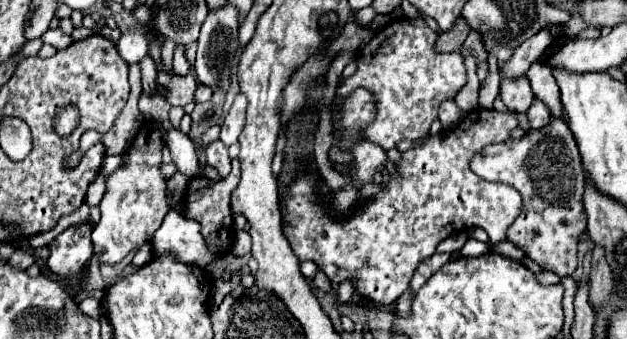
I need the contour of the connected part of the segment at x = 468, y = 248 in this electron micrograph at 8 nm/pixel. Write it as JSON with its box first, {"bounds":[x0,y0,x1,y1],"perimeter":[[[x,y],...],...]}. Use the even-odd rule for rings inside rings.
{"bounds":[461,239,489,257],"perimeter":[[[469,239],[469,241],[463,245],[461,255],[463,255],[463,257],[481,257],[481,255],[485,255],[487,251],[489,251],[489,245],[487,245],[487,243],[481,243],[481,241],[477,241],[477,239]]]}

